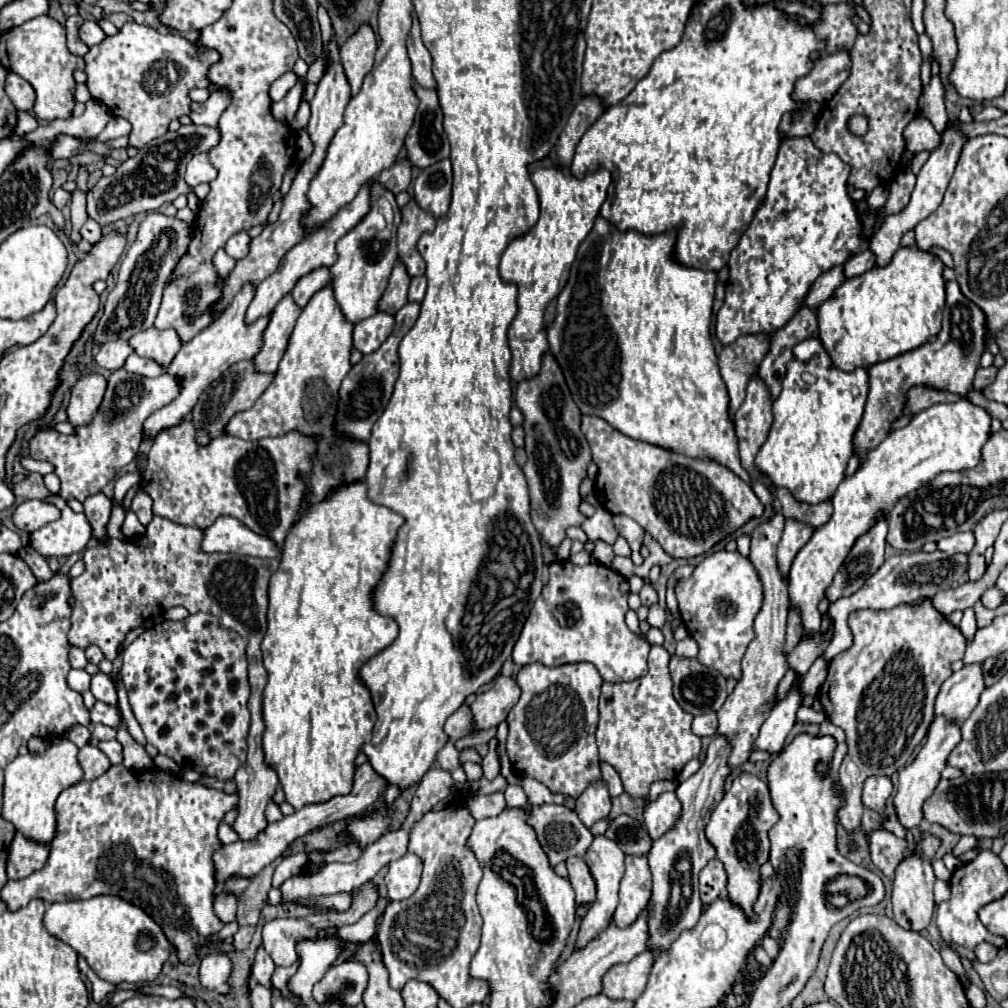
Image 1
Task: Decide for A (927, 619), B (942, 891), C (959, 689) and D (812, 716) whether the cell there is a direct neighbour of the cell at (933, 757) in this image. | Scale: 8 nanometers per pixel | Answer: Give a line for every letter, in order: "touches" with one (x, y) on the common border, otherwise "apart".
A: touches (929, 726)
B: apart
C: touches (948, 718)
D: apart

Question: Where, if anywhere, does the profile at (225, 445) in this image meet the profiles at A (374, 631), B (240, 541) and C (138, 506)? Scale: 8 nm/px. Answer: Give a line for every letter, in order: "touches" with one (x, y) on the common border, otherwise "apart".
A: touches (288, 532)
B: touches (246, 526)
C: touches (150, 498)

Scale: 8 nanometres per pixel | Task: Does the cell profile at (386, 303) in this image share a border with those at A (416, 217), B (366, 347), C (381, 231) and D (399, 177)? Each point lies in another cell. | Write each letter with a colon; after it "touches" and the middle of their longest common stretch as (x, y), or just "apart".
A: touches (405, 268)
B: touches (386, 312)
C: touches (386, 285)
D: apart

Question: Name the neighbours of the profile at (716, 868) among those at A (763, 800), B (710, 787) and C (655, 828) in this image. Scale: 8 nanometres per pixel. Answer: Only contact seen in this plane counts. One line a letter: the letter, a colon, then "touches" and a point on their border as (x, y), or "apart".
A: touches (725, 873)
B: touches (699, 882)
C: apart

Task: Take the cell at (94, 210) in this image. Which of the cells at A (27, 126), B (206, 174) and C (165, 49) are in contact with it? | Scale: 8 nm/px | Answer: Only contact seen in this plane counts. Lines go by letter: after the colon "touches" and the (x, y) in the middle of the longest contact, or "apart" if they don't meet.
A: apart
B: touches (187, 164)
C: touches (152, 140)

